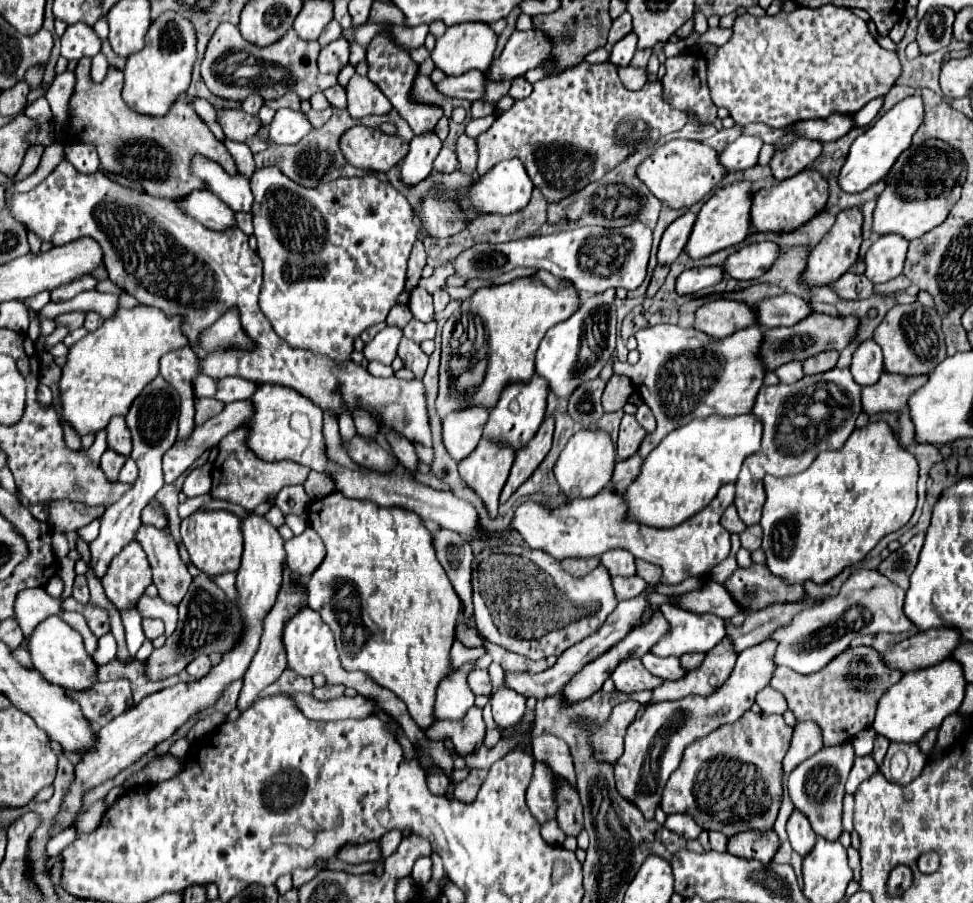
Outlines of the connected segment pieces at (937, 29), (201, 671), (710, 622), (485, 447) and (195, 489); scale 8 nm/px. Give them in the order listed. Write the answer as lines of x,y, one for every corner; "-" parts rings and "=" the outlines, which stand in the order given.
930,8
918,24
916,42
920,46
920,54
932,54
948,46
952,40
952,22
954,12
950,8
=
198,656
194,662
190,662
190,666
186,666
186,672
194,678
204,678
210,672
212,664
208,656
=
662,604
660,612
668,620
670,630
652,646
650,652
662,658
682,656
684,652
708,652
726,636
726,624
718,616
698,616
678,610
672,604
=
482,438
476,450
458,464
460,476
484,500
492,518
498,514
498,498
512,462
514,450
510,450
510,446
498,446
498,442
486,442
486,438
=
204,464
200,468
194,468
184,486
182,486
182,492
186,494
186,498
192,498
192,496
202,496
202,494
208,494
210,486
212,486
212,480
210,480
210,464

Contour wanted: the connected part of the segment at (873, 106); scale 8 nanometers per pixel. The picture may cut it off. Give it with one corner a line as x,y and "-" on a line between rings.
876,98
874,102
868,102
862,110
858,110
858,112
852,116
854,128
866,128
866,126
870,126
872,120
876,118
878,110
882,108
882,102
884,102
884,98

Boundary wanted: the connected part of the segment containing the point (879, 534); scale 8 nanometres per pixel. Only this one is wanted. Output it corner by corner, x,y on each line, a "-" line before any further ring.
868,424
850,434
842,450
828,450
818,454
814,464
802,474
786,478
764,478
766,502
760,526
764,530
762,550
766,554
768,570
786,580
786,584
804,584
806,580
826,584
838,576
846,566
866,558
866,554
890,532
900,530
916,508
918,462
894,438
888,424

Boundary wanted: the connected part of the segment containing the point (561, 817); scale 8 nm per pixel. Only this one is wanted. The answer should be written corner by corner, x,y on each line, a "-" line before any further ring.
560,778
558,780
560,784
560,790
558,790
558,824
560,828
566,832
566,836
578,836
580,830
584,828
584,822
582,822
582,804
580,804
580,798
576,794
576,790
564,780

